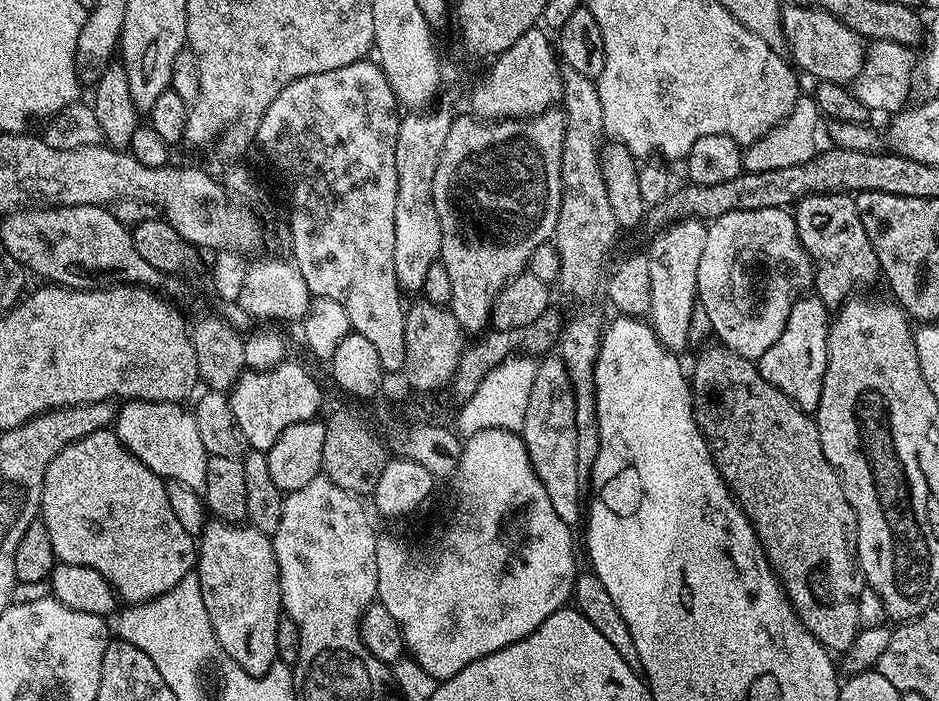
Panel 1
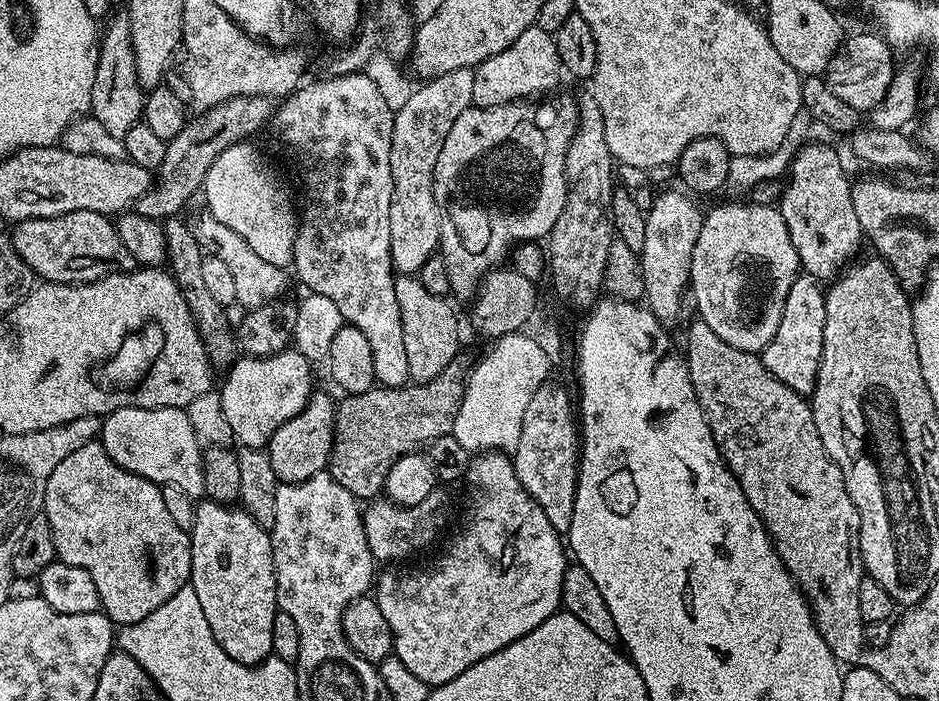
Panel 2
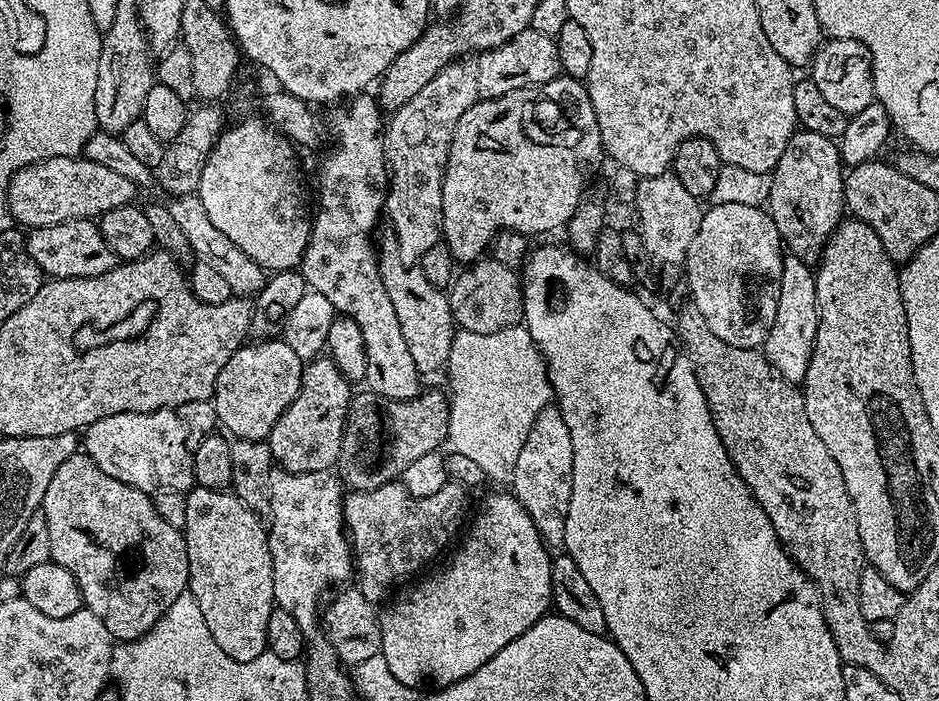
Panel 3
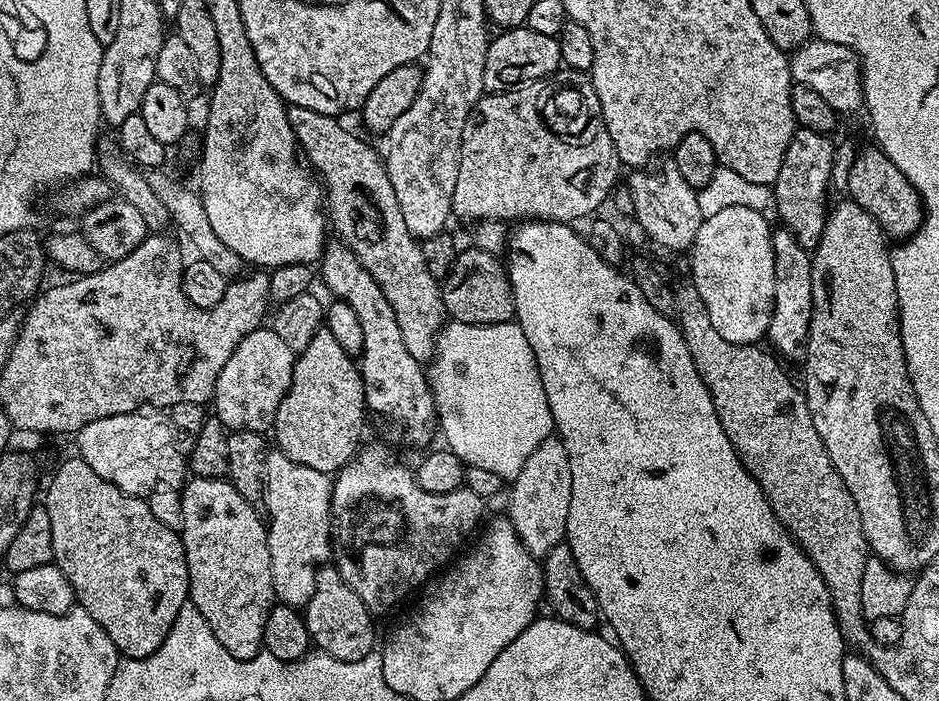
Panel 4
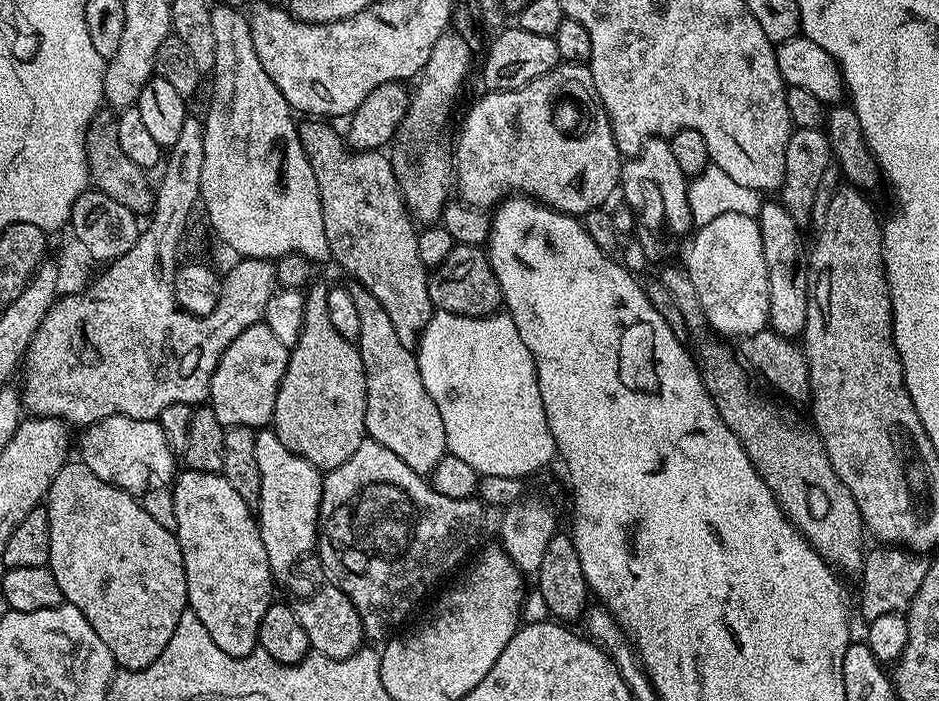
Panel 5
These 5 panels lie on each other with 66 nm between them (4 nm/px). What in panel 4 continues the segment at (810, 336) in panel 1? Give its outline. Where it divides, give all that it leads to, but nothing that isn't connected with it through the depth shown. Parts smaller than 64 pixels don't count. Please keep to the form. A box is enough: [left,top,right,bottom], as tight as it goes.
[767,226,813,361]

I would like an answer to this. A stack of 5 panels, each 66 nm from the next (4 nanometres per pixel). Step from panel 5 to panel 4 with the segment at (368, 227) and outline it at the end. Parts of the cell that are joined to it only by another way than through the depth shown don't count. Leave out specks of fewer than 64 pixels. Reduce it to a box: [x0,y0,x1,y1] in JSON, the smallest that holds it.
[288,106,446,361]

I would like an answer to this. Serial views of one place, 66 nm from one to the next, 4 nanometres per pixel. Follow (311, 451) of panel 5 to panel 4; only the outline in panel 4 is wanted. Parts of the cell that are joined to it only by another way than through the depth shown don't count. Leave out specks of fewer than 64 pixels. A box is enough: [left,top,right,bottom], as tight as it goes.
[274,326,366,474]

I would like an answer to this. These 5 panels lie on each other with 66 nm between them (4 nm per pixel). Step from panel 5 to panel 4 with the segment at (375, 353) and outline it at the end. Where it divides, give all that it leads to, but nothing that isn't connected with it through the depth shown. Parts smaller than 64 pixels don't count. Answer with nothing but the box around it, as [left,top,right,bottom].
[318,242,438,444]

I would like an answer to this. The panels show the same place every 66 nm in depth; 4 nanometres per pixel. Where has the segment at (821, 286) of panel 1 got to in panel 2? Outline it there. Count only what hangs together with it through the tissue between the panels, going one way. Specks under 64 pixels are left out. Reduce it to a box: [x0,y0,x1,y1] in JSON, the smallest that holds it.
[778,144,862,282]

